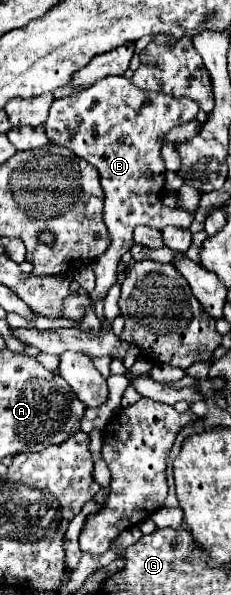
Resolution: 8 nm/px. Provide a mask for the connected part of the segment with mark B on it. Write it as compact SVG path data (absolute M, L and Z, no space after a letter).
M133 44L119 46L109 54L99 54L97 58L93 58L93 62L89 62L89 66L73 74L71 86L83 92L55 100L45 124L45 134L49 142L69 148L81 160L87 160L99 170L99 180L105 192L103 220L109 230L111 244L109 250L93 262L97 286L89 294L91 308L79 324L81 330L89 330L91 334L97 334L97 330L101 330L101 322L93 306L99 298L107 296L109 288L115 284L121 256L133 246L135 226L145 224L161 230L165 226L189 228L193 222L193 214L189 214L187 210L173 210L161 204L161 146L165 134L171 128L193 120L200 107L189 98L173 98L169 94L141 90L133 86L125 76L111 76L125 74L125 70L129 68L131 52Z

